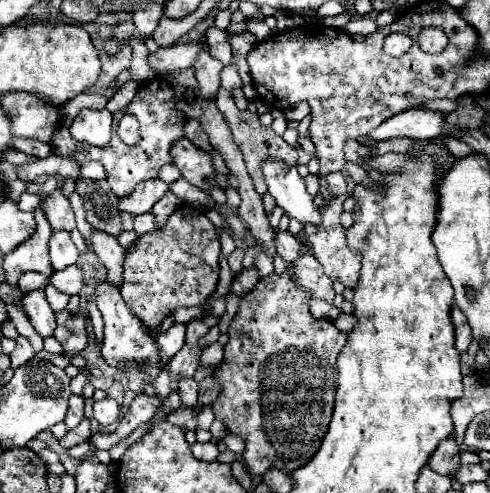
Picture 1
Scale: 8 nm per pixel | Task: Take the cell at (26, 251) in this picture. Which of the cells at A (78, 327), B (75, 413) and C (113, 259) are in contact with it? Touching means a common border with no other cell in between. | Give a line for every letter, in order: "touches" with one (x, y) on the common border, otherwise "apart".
A: apart
B: apart
C: apart

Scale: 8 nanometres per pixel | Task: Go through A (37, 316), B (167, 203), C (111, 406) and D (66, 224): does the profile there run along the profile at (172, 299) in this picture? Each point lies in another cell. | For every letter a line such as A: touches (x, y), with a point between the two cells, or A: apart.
A: apart
B: touches (169, 216)
C: apart
D: apart

